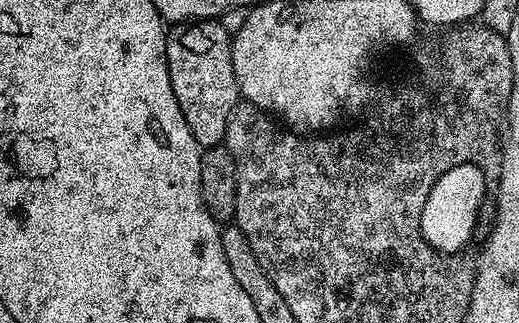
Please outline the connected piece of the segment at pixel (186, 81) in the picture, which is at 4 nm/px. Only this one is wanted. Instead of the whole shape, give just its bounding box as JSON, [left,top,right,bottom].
[167,19,241,149]

